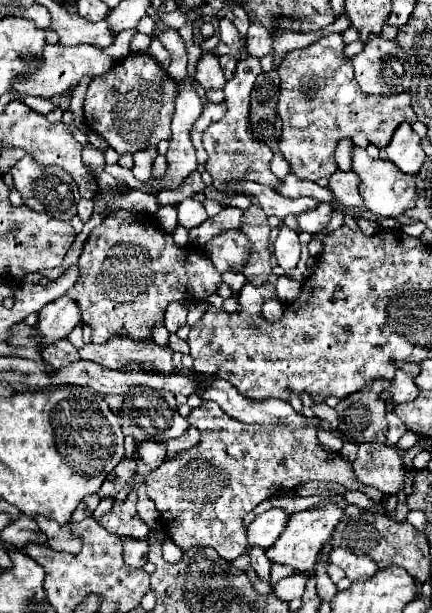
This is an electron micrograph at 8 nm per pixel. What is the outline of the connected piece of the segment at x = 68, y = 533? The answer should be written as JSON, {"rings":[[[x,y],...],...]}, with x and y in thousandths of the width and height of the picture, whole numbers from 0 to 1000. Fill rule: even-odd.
{"rings":[[[88,842],[83,852],[93,855],[97,868],[111,878],[111,891],[130,894],[130,900],[157,900],[157,904],[181,904],[190,881],[181,874],[171,874],[162,861],[162,855],[134,855],[130,848],[111,848],[102,842]]]}

